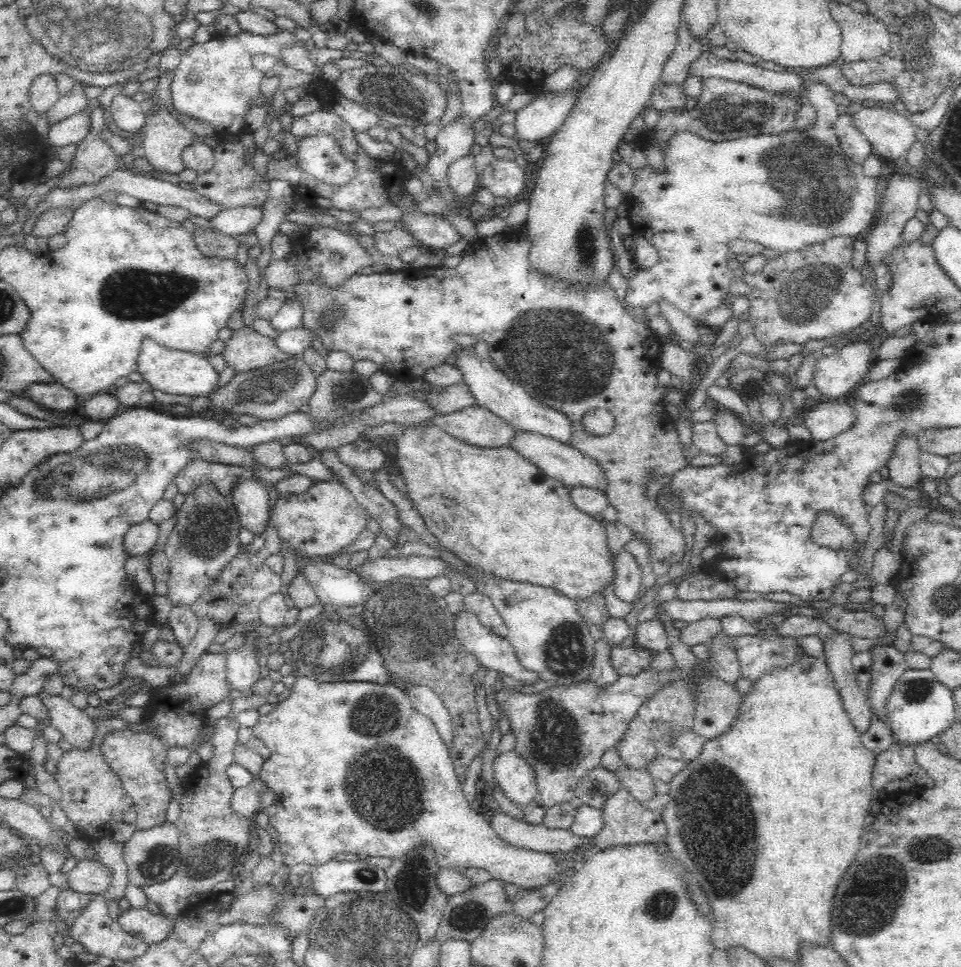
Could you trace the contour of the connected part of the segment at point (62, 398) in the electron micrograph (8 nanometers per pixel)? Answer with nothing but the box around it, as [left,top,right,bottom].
[22,383,77,411]

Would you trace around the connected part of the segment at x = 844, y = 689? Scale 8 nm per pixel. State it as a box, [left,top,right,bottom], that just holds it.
[823,631,872,733]

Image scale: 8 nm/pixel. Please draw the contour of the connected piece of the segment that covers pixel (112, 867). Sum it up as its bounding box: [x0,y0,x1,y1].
[92,836,129,904]

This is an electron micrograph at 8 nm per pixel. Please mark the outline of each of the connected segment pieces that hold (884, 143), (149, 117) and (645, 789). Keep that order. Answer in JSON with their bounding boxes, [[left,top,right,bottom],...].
[[852,105,917,165],[141,101,197,174],[615,765,657,803]]

